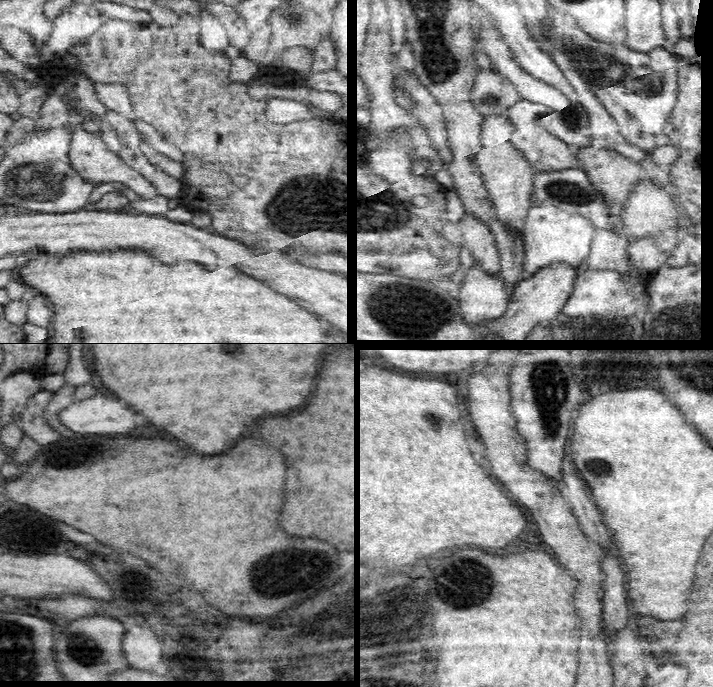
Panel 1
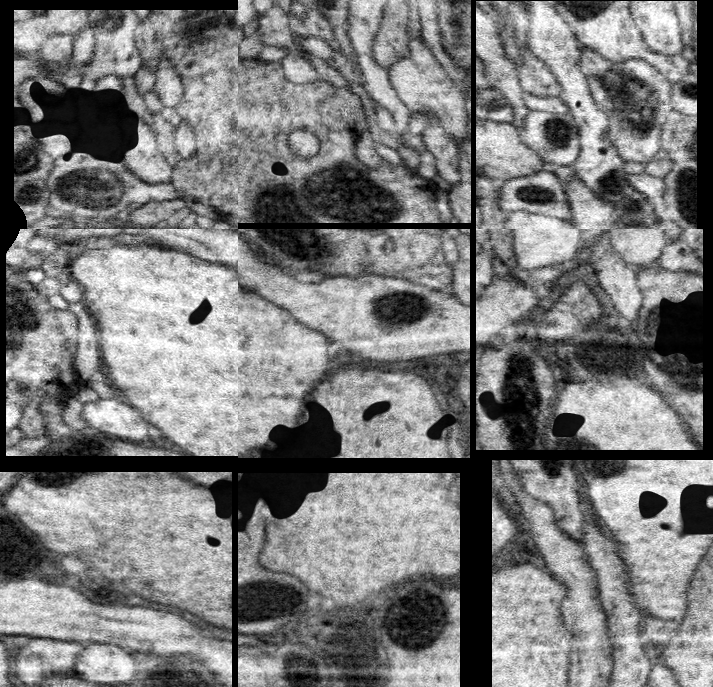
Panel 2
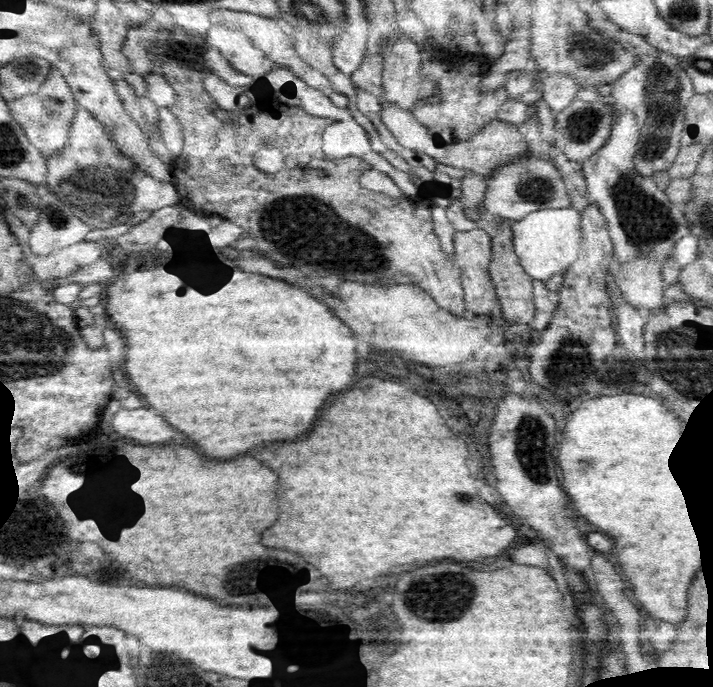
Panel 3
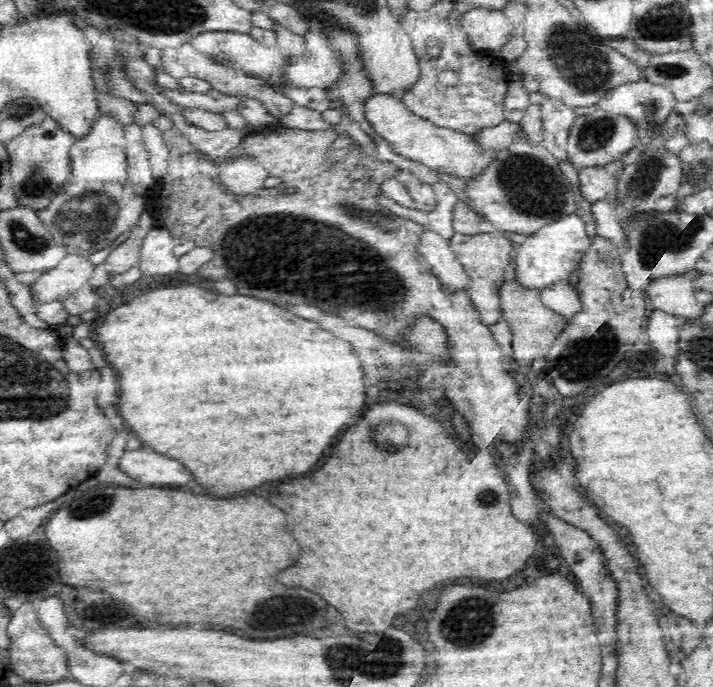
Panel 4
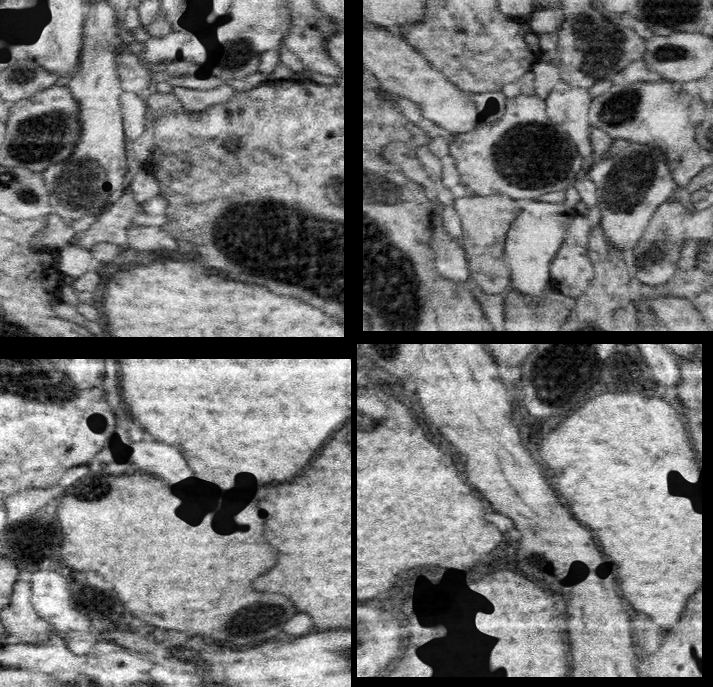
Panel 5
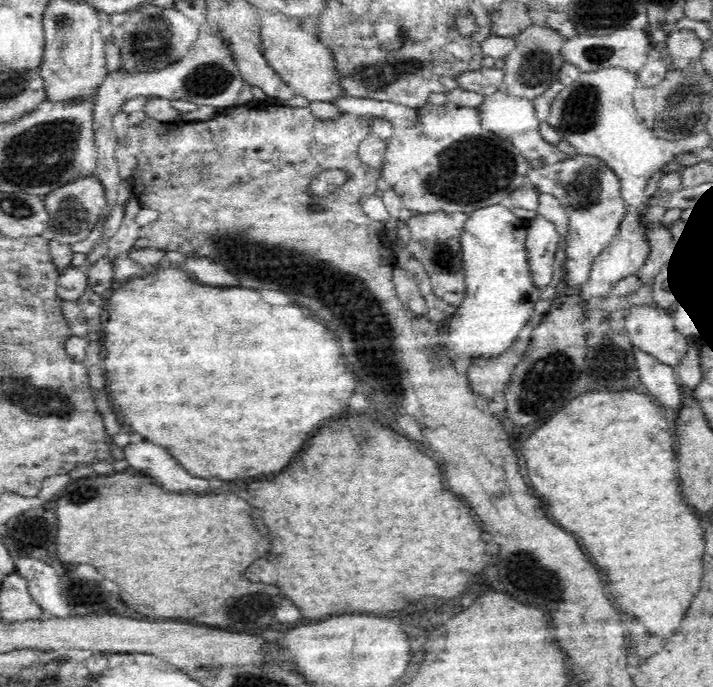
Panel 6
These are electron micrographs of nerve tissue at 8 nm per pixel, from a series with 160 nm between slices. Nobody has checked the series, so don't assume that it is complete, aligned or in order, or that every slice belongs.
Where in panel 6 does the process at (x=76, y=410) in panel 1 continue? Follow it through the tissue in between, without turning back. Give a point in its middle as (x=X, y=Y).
(x=148, y=457)

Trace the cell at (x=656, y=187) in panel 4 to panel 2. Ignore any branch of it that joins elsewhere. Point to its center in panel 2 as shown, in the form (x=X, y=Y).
(x=635, y=96)

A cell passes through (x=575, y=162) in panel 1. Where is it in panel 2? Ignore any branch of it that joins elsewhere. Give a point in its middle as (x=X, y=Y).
(x=497, y=152)

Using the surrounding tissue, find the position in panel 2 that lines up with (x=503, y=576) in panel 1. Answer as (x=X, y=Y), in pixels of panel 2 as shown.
(x=455, y=601)

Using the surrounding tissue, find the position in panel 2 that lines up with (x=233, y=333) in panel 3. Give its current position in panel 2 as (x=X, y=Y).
(x=219, y=336)

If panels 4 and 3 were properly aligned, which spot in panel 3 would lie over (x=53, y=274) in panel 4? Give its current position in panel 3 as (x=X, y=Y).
(x=83, y=246)

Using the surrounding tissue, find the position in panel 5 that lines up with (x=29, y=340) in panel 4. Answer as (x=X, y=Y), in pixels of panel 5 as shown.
(x=6, y=294)

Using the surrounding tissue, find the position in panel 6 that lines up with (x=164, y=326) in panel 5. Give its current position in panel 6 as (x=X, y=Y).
(x=151, y=338)

